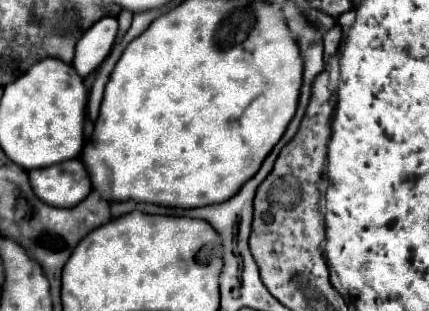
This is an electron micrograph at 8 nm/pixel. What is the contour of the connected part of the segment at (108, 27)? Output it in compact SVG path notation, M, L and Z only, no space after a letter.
M102 18L88 32L82 34L80 42L76 44L76 54L72 60L74 70L82 78L94 72L108 56L110 46L114 44L116 38L116 30L118 30L116 18Z

